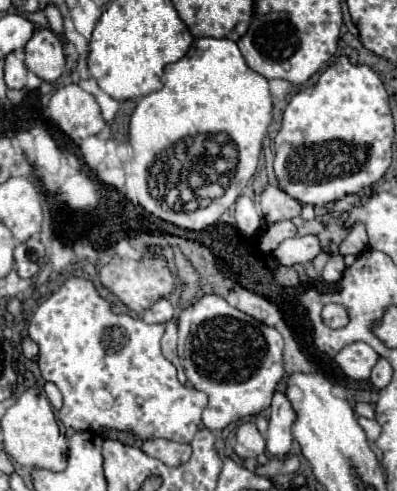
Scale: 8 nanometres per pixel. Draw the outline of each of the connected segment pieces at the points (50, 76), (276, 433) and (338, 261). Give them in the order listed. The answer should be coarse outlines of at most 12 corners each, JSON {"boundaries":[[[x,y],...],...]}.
{"boundaries":[[[38,29],[24,47],[24,63],[54,83],[66,65],[62,41]],[[284,393],[272,399],[266,451],[288,457],[296,415]],[[344,255],[328,257],[324,281],[336,283],[346,269]]]}

